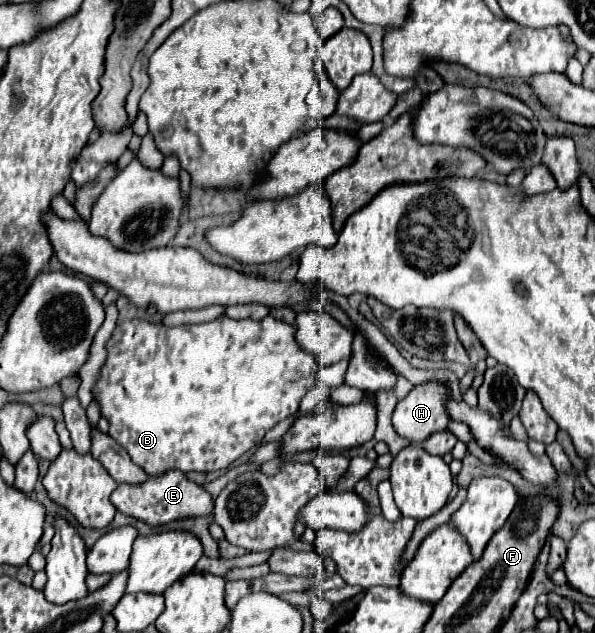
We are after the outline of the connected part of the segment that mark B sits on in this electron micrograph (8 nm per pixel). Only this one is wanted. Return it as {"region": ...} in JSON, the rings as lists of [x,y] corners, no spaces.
{"region":[[[219,316],[213,322],[205,322],[205,324],[185,324],[185,326],[175,326],[175,328],[167,328],[163,324],[151,324],[145,320],[127,320],[117,324],[111,340],[107,342],[107,362],[101,370],[101,378],[93,388],[93,396],[95,400],[99,400],[101,404],[101,414],[105,418],[109,418],[111,426],[109,426],[109,434],[123,444],[123,448],[131,454],[133,462],[139,464],[147,474],[163,474],[171,468],[179,468],[183,472],[211,472],[211,470],[219,470],[219,468],[227,468],[231,462],[235,462],[241,454],[245,454],[247,450],[251,450],[253,446],[257,446],[263,436],[283,418],[295,414],[299,410],[299,402],[301,398],[317,386],[317,370],[321,366],[315,362],[315,358],[311,358],[311,354],[307,354],[297,342],[295,342],[295,328],[283,320],[275,320],[273,316],[267,316],[263,320],[231,320],[227,316]]]}

